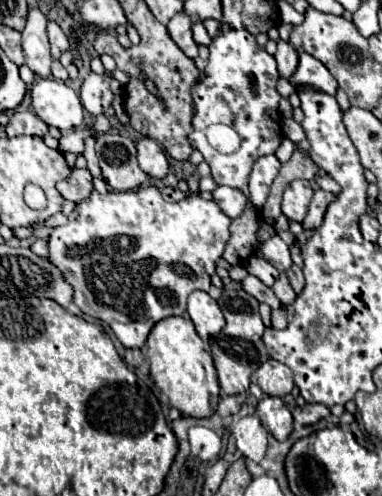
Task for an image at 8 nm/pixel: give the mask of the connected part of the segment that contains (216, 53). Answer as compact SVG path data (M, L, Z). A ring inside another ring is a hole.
M228 24L220 26L216 38L212 38L208 66L204 70L204 80L192 86L192 98L196 106L196 114L192 118L194 132L188 136L192 146L202 152L204 160L212 168L212 178L218 184L234 186L248 194L248 174L252 164L264 156L274 154L278 144L282 142L282 114L280 114L280 94L276 90L278 70L276 60L264 48L258 46L256 36L246 28L232 28ZM210 124L226 124L236 130L240 136L240 148L234 154L216 152L208 138L206 128Z

